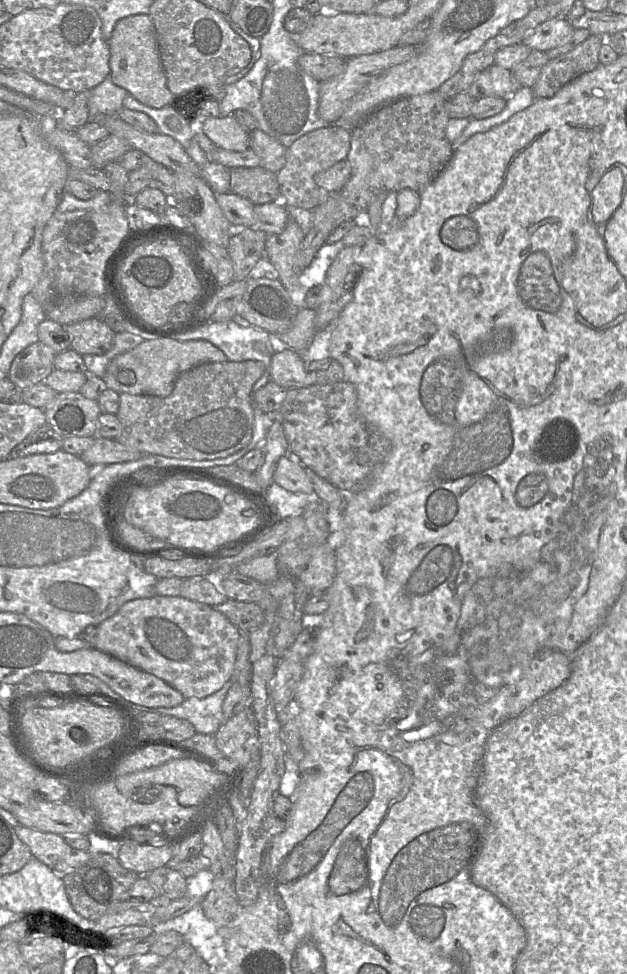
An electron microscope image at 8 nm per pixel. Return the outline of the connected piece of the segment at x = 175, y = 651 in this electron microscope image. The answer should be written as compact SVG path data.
M154 596L152 598L136 599L125 603L114 615L98 625L98 634L94 643L89 643L93 648L111 655L126 664L136 667L142 671L153 674L163 680L186 698L205 698L220 690L224 684L232 678L234 664L237 658L237 650L242 638L242 632L234 626L222 613L213 607L192 601L181 596Z

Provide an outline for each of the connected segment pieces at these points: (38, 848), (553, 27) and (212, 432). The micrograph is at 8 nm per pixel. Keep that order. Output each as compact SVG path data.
M23 825L15 827L15 831L35 858L60 875L74 870L89 859L88 851L71 847L61 835L38 831Z
M551 19L539 24L523 39L531 50L547 52L567 41L574 28L567 19Z
M259 361L205 363L182 373L167 397L120 393L117 413L121 423L118 441L143 455L161 455L168 458L195 461L226 458L245 448L254 432L254 410L250 402L253 385L264 372Z

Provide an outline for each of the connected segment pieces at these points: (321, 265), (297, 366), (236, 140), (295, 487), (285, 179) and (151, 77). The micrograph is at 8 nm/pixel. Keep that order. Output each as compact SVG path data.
M341 241L334 244L325 242L321 246L311 264L300 274L301 294L303 291L325 283L327 271L343 247Z
M285 349L274 353L270 366L270 380L284 389L302 388L313 385L307 365L299 353Z
M233 115L196 119L195 122L196 127L211 140L215 147L233 152L243 152L250 148L250 133Z
M288 453L277 461L273 481L289 492L314 495L314 487L306 468Z
M328 125L304 134L286 149L285 165L276 176L280 187L280 200L287 209L313 210L327 201L331 194L321 190L314 177L334 164L346 160L350 139L351 131L338 125Z
M132 15L120 19L114 26L108 44L109 77L116 86L126 90L141 104L154 109L168 106L176 99L167 88L156 30L149 15Z

